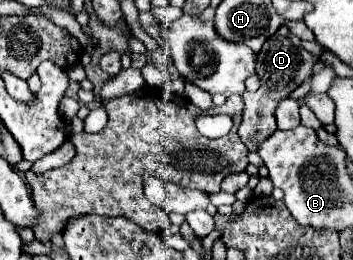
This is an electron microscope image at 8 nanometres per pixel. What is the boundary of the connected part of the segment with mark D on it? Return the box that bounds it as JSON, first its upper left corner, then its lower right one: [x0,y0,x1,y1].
[239,25,317,151]

